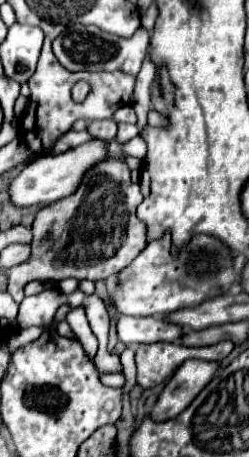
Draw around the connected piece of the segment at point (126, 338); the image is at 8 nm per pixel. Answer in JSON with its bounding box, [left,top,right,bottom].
[116,317,182,345]

